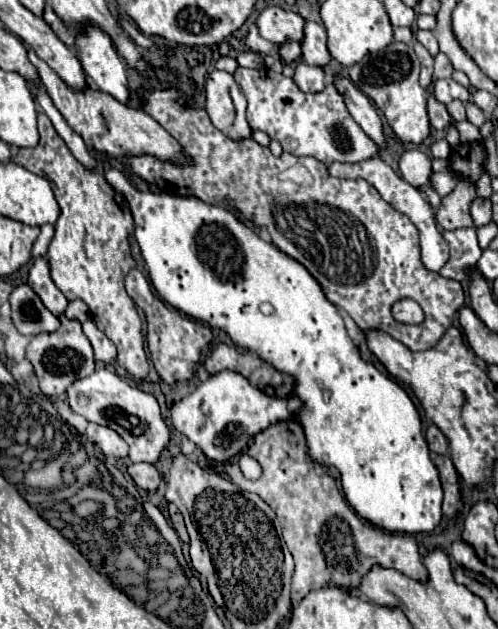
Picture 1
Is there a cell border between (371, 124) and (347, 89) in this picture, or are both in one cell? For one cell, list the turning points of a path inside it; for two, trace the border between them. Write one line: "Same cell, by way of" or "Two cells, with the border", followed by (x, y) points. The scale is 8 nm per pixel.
Same cell, by way of (372, 121)

